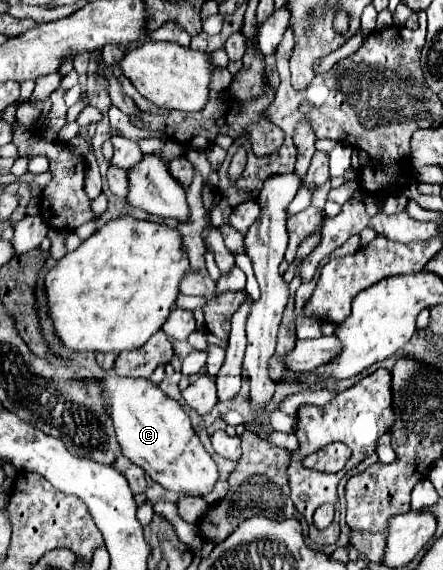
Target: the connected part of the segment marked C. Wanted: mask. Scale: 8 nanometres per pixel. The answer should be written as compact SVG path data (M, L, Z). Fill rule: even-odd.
M111 372L111 376L99 380L99 384L103 386L103 400L115 422L115 432L119 444L123 446L123 454L127 454L133 464L143 468L151 480L171 492L205 496L213 490L219 480L217 464L199 442L191 428L189 416L177 402L167 406L143 406L155 402L155 398L151 398L153 395L165 395L158 386L143 378L119 378L115 372Z

